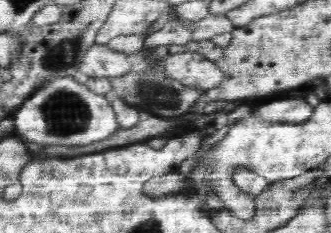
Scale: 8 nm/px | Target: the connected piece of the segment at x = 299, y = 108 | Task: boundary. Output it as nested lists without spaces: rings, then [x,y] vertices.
[[[283,98],[259,106],[257,110],[253,110],[253,117],[269,124],[300,123],[311,116],[313,109],[301,98]]]

